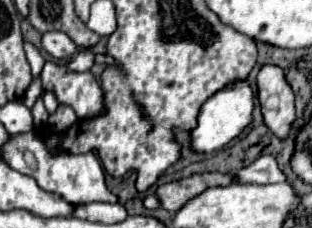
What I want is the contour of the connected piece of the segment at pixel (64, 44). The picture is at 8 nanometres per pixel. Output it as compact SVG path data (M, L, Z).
M60 31L44 33L42 35L42 45L56 59L72 61L76 57L76 45L74 45L74 41L66 33L60 33Z

